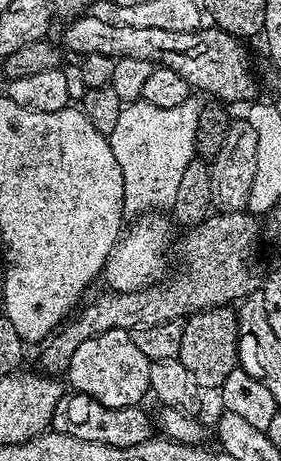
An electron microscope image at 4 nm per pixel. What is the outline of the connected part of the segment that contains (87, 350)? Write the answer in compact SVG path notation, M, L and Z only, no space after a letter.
M111 329L86 339L86 343L78 346L74 359L70 359L66 381L69 386L72 384L75 392L90 395L106 407L117 409L140 405L143 397L148 397L150 393L150 362L142 351L138 351L138 347L134 347L129 330Z

